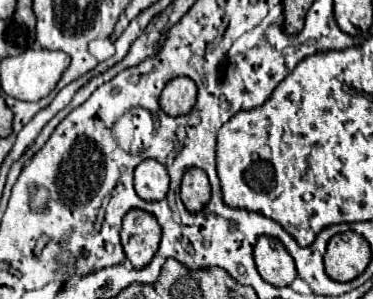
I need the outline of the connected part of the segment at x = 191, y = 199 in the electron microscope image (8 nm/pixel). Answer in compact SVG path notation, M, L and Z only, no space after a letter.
M191 167L183 173L181 179L181 201L189 211L201 211L211 199L211 187L207 173L203 169Z

